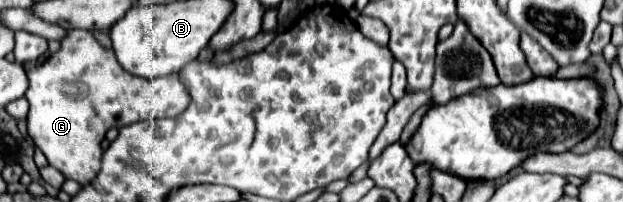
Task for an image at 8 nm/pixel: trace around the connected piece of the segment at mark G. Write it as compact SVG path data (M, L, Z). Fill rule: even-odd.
M70 29L62 41L62 49L30 69L28 79L28 133L46 155L48 163L66 179L74 179L80 185L88 185L100 171L100 143L110 127L120 129L144 119L176 117L190 103L188 89L184 101L186 85L180 81L178 73L154 81L130 75L120 67L114 51L100 47L94 35L84 29ZM78 83L86 87L86 95L82 95Z

